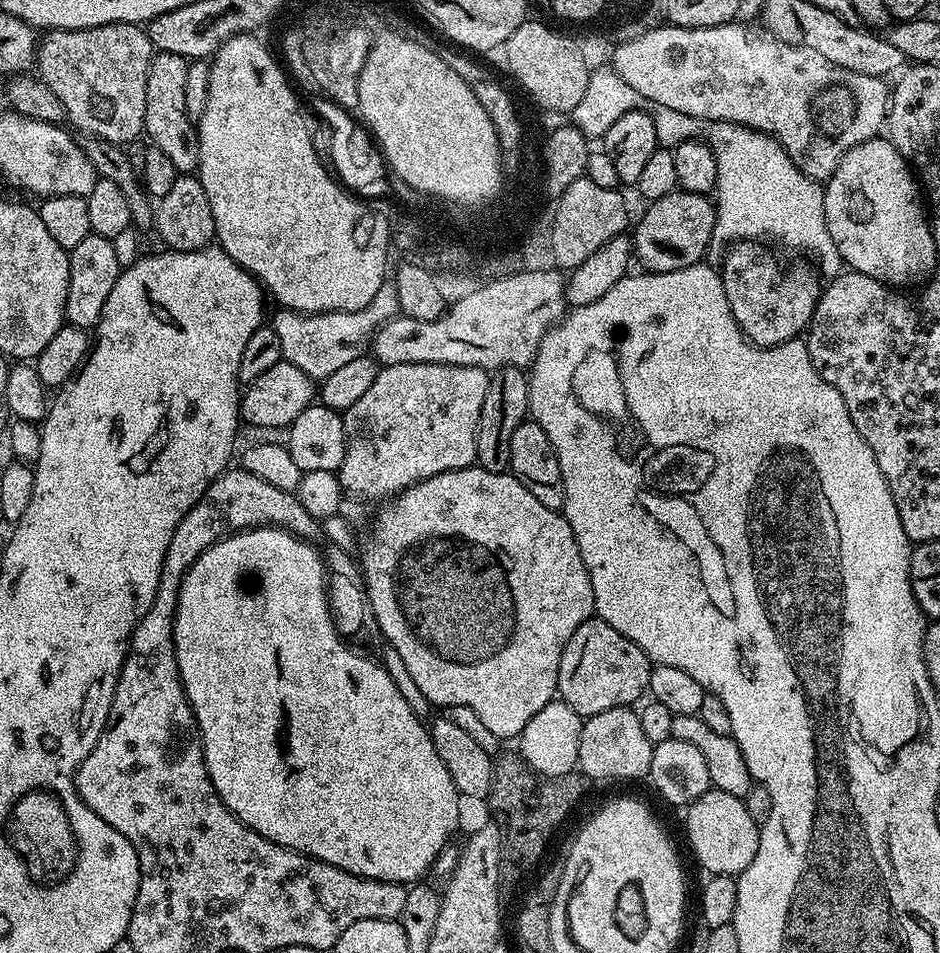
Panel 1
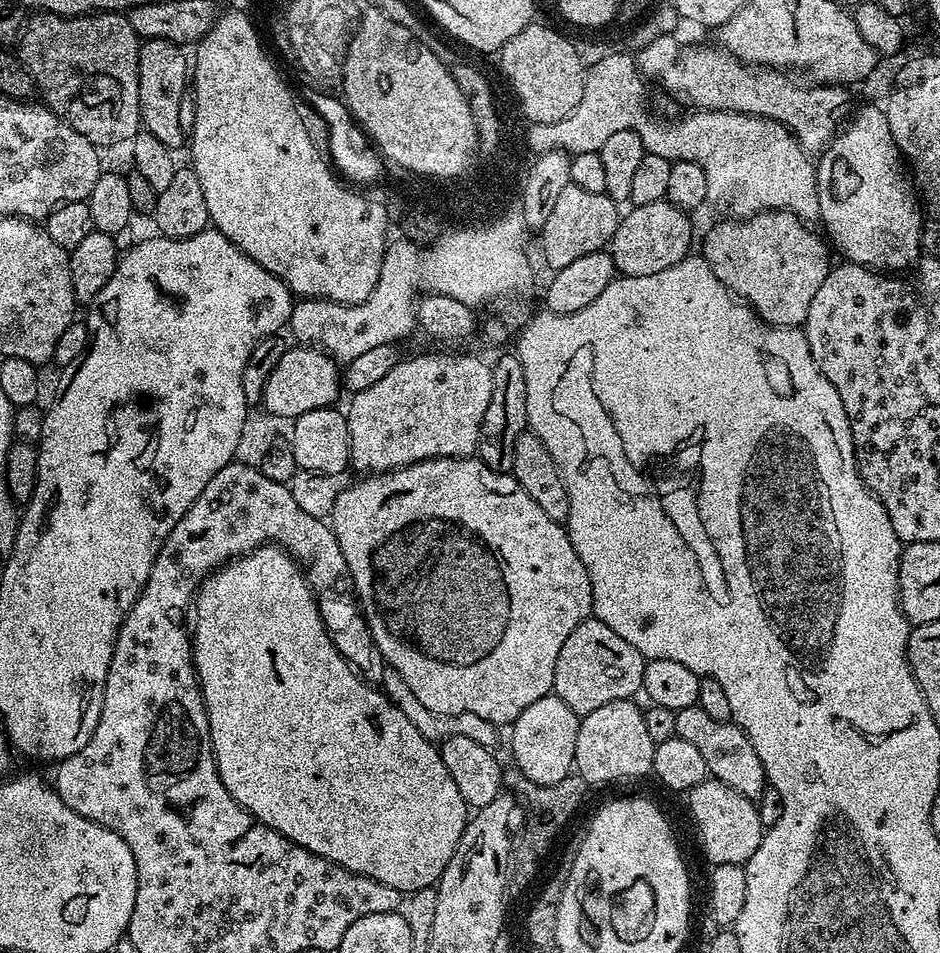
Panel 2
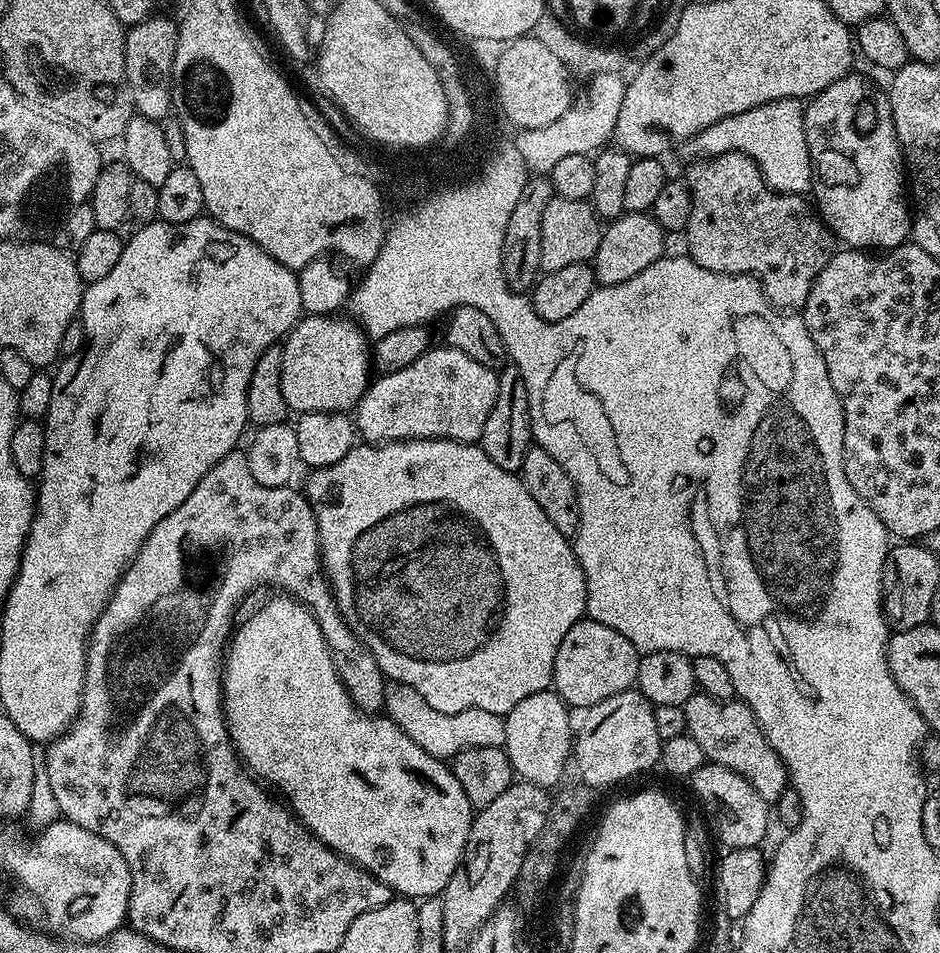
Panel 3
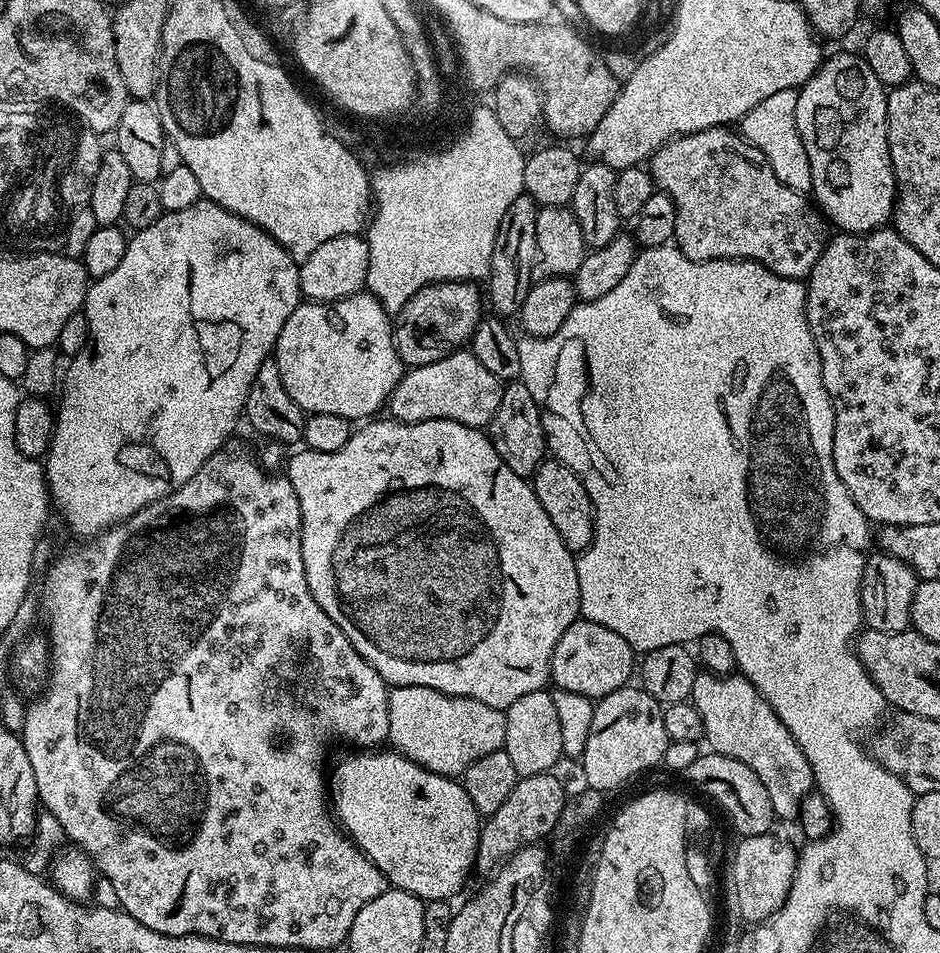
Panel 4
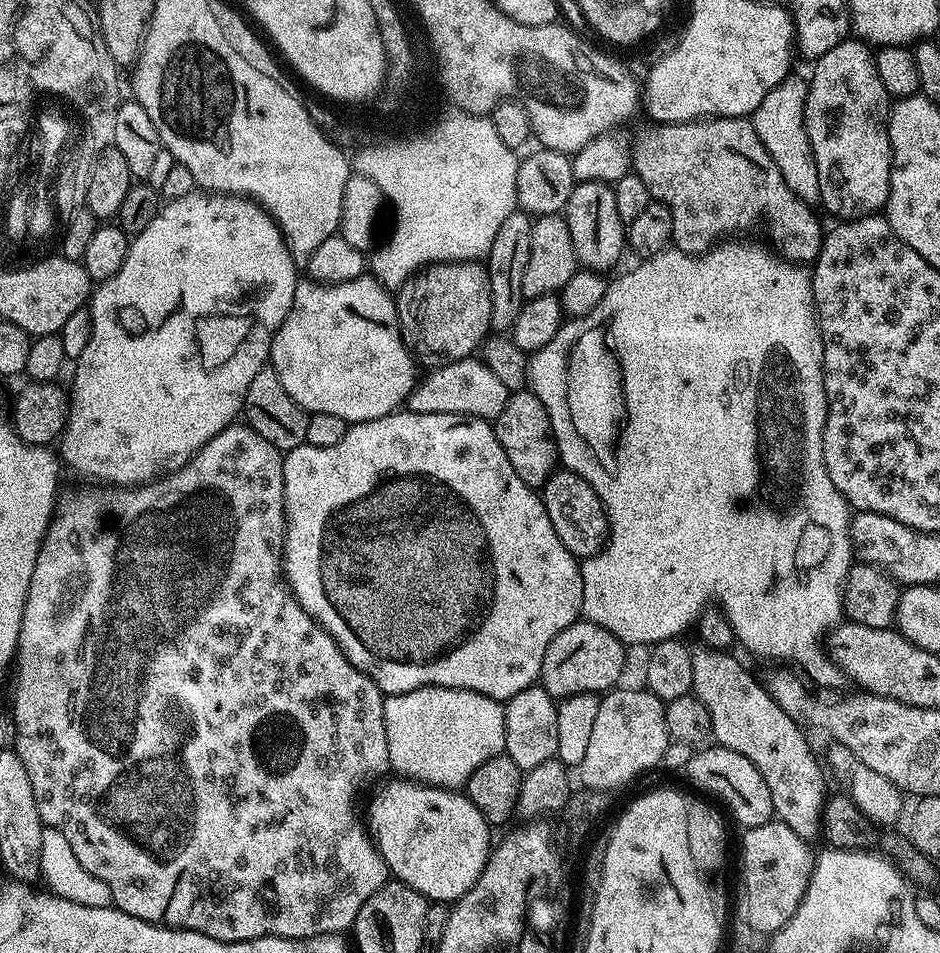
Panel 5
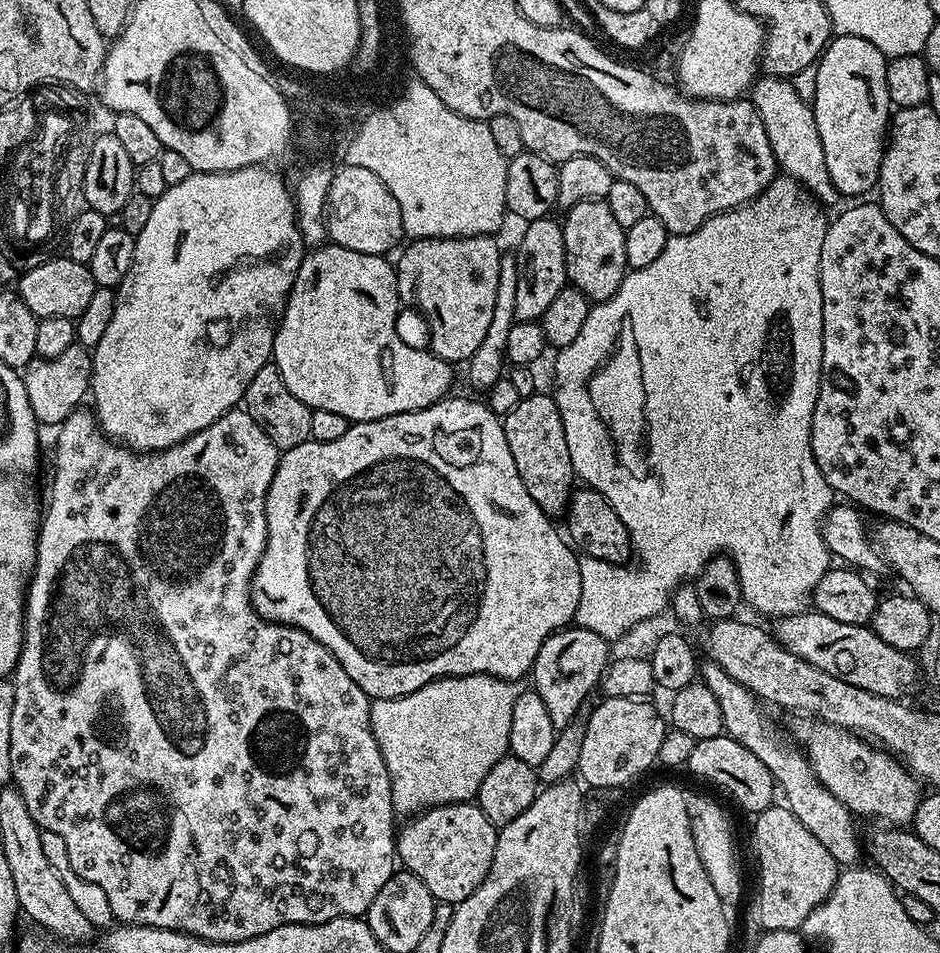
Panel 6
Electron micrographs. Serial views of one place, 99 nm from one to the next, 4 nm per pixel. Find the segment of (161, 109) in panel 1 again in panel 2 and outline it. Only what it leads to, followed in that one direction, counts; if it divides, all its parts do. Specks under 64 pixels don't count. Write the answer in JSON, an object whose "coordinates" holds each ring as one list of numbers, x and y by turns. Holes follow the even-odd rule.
{"coordinates":[[144,40,138,58,138,102,143,131,154,134,162,146,185,147,186,133,178,122,178,106,190,88,190,56,181,45,169,40]]}

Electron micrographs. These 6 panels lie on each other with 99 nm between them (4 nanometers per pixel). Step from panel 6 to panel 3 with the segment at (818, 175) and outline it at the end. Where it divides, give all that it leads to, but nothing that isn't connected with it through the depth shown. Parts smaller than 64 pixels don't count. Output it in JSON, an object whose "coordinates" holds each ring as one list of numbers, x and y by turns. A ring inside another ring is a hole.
{"coordinates":[[771,100,762,106,742,110,742,114,730,114,714,126,706,126,697,136,687,141,686,148,697,157,707,158,741,152,746,154,762,170,764,180,775,192,789,192,799,196,812,192,812,163,806,146,804,129,805,105,798,100]]}

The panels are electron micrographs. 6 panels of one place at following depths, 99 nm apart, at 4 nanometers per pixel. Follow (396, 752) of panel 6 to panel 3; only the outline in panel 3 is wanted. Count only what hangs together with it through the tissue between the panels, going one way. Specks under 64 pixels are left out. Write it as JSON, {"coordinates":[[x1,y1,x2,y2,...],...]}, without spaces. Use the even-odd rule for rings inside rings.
{"coordinates":[[385,683,383,711,431,756,453,758,460,751,470,750,471,747,503,748,506,742,504,717,477,708,462,710,458,714,442,714,442,710,434,710,434,706,430,706,430,702,426,702,418,690,405,684]]}

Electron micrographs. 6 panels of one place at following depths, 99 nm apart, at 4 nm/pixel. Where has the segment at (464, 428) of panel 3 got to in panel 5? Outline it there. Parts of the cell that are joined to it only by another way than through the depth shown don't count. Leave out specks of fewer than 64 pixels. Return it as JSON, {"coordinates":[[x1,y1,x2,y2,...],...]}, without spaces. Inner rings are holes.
{"coordinates":[[469,358,453,364,442,364,431,369,428,377,421,379,412,389,406,404,413,412,426,414,466,414,492,422,502,414,510,393,502,381,484,364,483,359]]}

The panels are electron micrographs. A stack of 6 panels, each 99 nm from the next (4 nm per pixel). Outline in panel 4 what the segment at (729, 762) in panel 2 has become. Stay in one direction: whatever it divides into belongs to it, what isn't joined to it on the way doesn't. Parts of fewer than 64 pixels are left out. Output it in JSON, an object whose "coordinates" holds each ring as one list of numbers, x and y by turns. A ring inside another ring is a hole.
{"coordinates":[[706,671,694,678,690,702,698,714,702,714,707,747,726,758,746,762,746,766,758,774,758,782,766,786,766,794,770,794,773,817,795,821,804,796,814,788,812,767,810,762,806,762,802,746,794,742,794,734,790,734,790,730,782,726,782,718,774,714,770,702,762,698,745,676,715,676]]}

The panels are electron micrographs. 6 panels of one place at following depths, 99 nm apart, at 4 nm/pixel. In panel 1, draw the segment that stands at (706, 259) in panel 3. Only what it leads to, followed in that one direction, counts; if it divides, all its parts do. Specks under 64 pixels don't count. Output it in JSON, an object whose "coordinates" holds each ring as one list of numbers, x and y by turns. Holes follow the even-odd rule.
{"coordinates":[[754,240,735,241,723,253,718,271,722,286,726,290,726,302,730,302,730,310,738,326,744,331,744,337,759,348,773,348,787,340,797,339,807,329,822,290,819,283,816,284,804,272,788,272,784,276,779,262,762,245,763,243]]}

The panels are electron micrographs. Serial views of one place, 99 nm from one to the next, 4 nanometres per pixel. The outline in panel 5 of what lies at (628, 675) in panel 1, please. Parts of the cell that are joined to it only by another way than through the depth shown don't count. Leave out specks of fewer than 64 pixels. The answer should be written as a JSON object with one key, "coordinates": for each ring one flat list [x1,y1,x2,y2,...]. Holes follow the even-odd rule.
{"coordinates":[[581,618,566,626,566,630,562,630,562,634,558,634,554,642,546,646,539,683,554,698,587,692,607,693,617,687,623,670,625,649,625,645,614,634,610,634,610,630,602,630,602,626]]}

